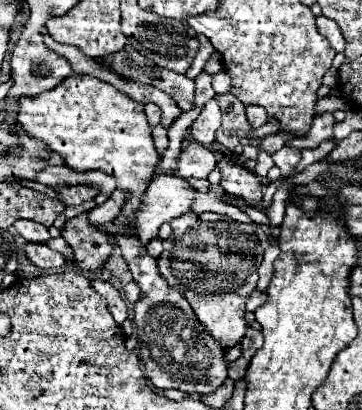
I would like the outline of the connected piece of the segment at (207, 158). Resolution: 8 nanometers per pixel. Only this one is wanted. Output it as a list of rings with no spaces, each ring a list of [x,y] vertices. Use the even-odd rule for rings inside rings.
[[[189,141],[181,149],[181,155],[177,159],[177,167],[175,167],[173,175],[185,177],[185,179],[193,179],[193,177],[195,179],[207,179],[211,169],[215,169],[215,165],[217,165],[215,153],[205,149],[201,143]]]

